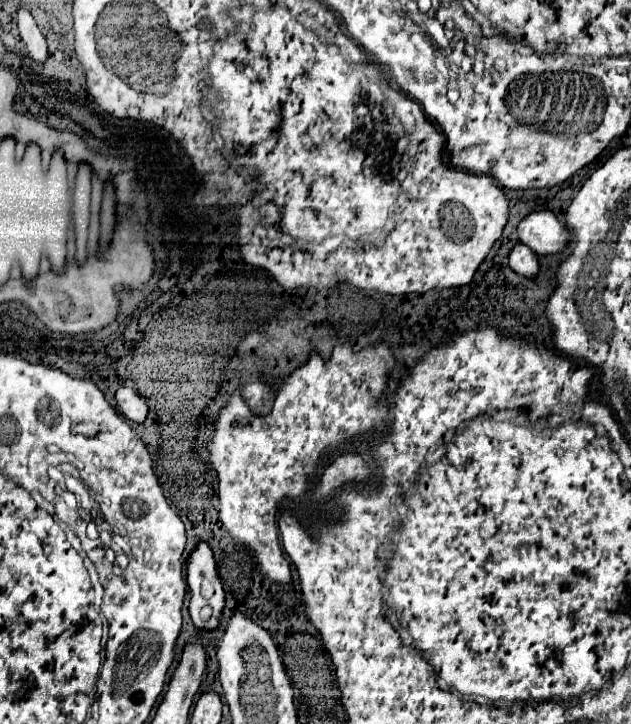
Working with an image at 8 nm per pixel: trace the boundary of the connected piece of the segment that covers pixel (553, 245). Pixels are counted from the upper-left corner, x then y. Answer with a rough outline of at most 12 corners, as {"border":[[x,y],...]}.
{"border":[[551,210],[521,220],[519,242],[539,256],[559,254],[569,230]]}

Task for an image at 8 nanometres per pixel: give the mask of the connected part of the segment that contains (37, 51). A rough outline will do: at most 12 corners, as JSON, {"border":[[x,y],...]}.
{"border":[[27,8],[19,10],[19,34],[29,58],[47,60],[47,42]]}

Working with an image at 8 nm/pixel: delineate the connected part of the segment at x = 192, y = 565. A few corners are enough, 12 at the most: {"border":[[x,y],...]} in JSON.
{"border":[[211,548],[187,562],[189,614],[197,630],[215,630],[225,608]]}

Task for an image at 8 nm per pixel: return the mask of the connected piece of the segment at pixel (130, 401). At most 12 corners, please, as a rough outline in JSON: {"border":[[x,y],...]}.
{"border":[[127,386],[115,394],[125,418],[137,424],[147,420],[149,408]]}

